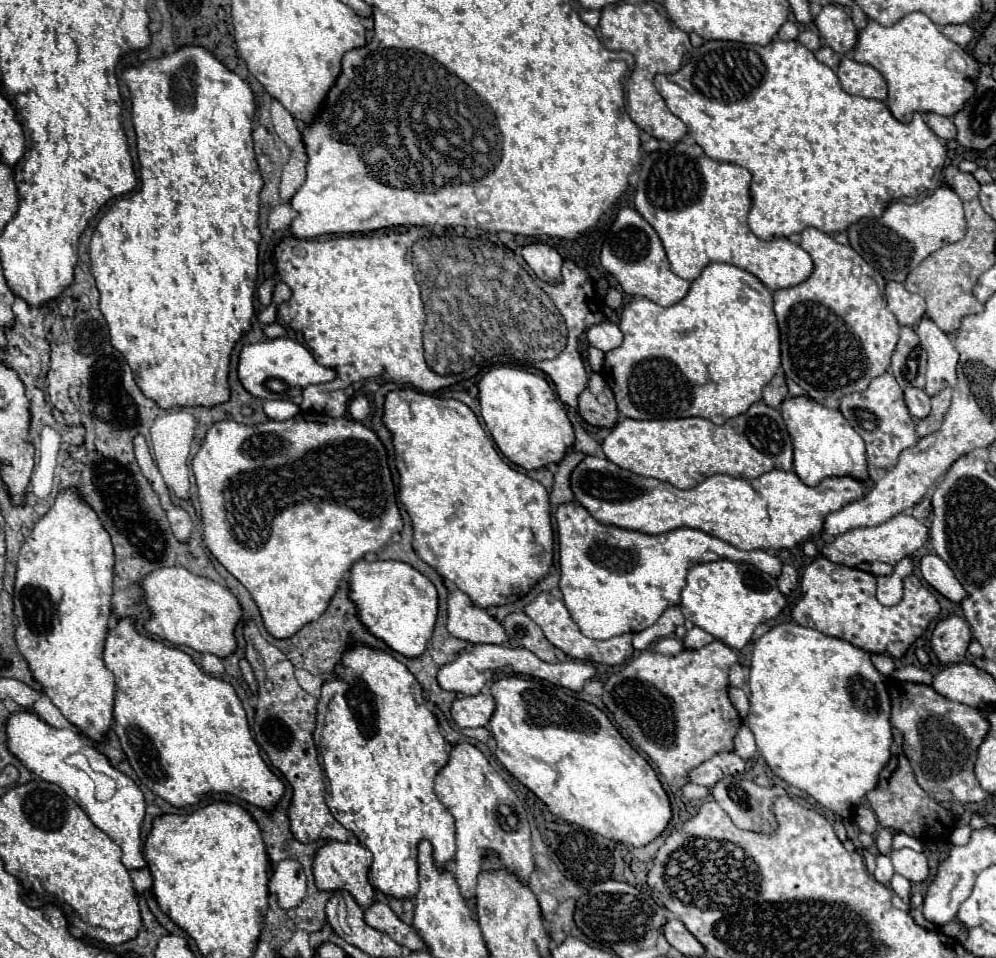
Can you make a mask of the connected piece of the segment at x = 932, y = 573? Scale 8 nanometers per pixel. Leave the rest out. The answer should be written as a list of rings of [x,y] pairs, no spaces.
[[[925,555],[919,569],[923,579],[951,603],[961,603],[961,599],[967,597],[967,591],[961,587],[949,565],[937,555]]]

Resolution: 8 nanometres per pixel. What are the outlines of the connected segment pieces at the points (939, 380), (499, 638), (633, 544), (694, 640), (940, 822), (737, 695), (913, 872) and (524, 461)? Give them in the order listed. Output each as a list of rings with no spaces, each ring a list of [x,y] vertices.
[[[923,317],[915,329],[921,339],[921,347],[927,351],[927,385],[925,393],[935,395],[945,387],[957,385],[957,363],[959,353],[951,339],[929,319]]]
[[[451,589],[449,595],[449,623],[447,631],[463,639],[467,643],[491,643],[491,645],[503,645],[509,641],[503,625],[493,619],[485,609],[473,605],[473,601],[459,589]]]
[[[579,503],[559,505],[555,511],[555,519],[557,519],[557,533],[559,533],[559,565],[561,565],[559,587],[563,593],[563,601],[573,621],[579,625],[581,633],[591,639],[611,639],[615,635],[623,635],[629,631],[637,633],[651,627],[667,607],[681,603],[681,589],[685,587],[685,575],[697,563],[731,559],[731,561],[747,561],[763,569],[765,573],[771,573],[773,577],[777,577],[781,571],[781,561],[773,553],[741,551],[699,529],[683,527],[661,535],[645,535],[641,531],[605,525],[593,519],[593,515],[589,515],[589,511],[585,511],[585,507],[581,507]]]
[[[693,627],[693,629],[685,635],[683,645],[685,645],[685,647],[693,647],[693,649],[701,649],[701,647],[713,643],[713,641],[715,641],[713,635],[709,635],[707,631],[703,631],[703,629],[699,629],[699,627]]]
[[[905,755],[891,757],[891,761],[881,771],[879,785],[867,793],[867,799],[875,811],[881,827],[901,829],[907,835],[919,839],[931,851],[943,851],[949,847],[949,835],[957,827],[957,819],[951,809],[941,807],[941,803],[931,799],[927,793],[923,793],[923,789],[915,781],[913,769]]]
[[[729,687],[729,699],[733,703],[733,707],[739,711],[741,719],[745,719],[745,715],[749,713],[749,697],[743,689],[737,689],[737,687]]]
[[[909,848],[892,851],[890,859],[895,873],[907,877],[911,883],[923,883],[929,875],[928,860],[923,852],[916,852]]]
[[[517,367],[491,369],[479,381],[481,417],[491,431],[499,451],[515,465],[531,471],[559,463],[575,443],[573,425],[557,401],[555,391],[545,377],[521,371]]]

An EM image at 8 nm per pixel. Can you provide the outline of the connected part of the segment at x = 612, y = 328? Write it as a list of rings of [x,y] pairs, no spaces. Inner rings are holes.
[[[603,321],[603,323],[593,325],[591,329],[587,330],[586,337],[593,347],[597,347],[605,353],[619,347],[623,341],[623,335],[621,335],[617,323],[613,323],[613,321]]]

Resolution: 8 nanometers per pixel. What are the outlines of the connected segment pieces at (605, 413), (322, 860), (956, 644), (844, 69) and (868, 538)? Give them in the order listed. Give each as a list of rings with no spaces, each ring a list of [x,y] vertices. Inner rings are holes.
[[[591,373],[587,389],[579,395],[579,415],[589,425],[607,429],[611,429],[619,421],[613,391],[599,373]]]
[[[329,841],[323,845],[313,861],[313,873],[315,873],[315,885],[325,891],[349,891],[355,901],[367,909],[373,905],[373,887],[369,883],[369,867],[371,867],[373,855],[359,843],[341,843],[341,841]]]
[[[957,615],[939,621],[931,637],[931,649],[943,665],[963,663],[969,643],[971,643],[971,629],[967,621],[963,621]]]
[[[841,59],[837,77],[841,81],[843,91],[849,95],[859,95],[859,97],[869,97],[869,99],[887,99],[887,83],[883,75],[865,63],[857,63],[853,59]]]
[[[899,513],[877,527],[859,527],[843,535],[837,535],[833,543],[823,547],[821,555],[825,555],[833,563],[847,565],[847,567],[857,567],[861,563],[873,563],[873,561],[897,565],[905,555],[915,553],[925,541],[927,541],[927,527],[915,517]]]

